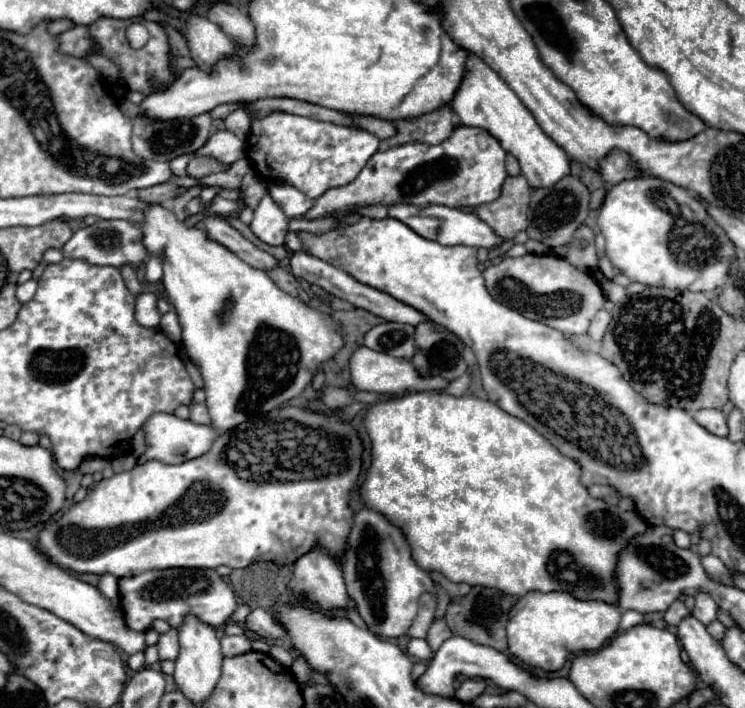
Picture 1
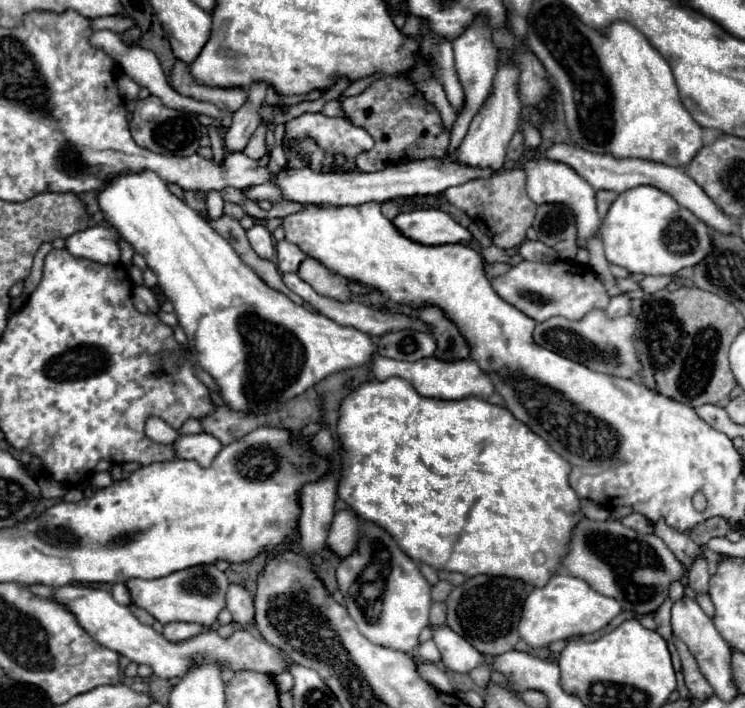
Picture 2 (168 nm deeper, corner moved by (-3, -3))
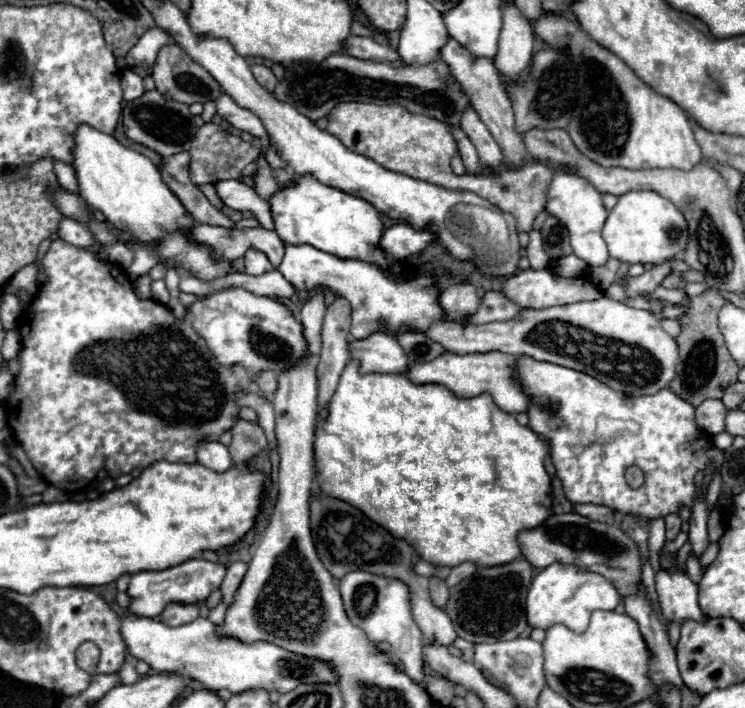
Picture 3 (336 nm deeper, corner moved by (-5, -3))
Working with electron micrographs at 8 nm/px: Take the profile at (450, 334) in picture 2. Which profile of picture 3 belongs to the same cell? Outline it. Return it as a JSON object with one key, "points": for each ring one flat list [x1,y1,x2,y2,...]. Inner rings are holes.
{"points":[[471,284,449,286,445,292,441,292,439,300,441,300,441,308,449,312,449,322,459,322,459,324,467,324,465,316,477,312,477,304,479,304,479,296]]}

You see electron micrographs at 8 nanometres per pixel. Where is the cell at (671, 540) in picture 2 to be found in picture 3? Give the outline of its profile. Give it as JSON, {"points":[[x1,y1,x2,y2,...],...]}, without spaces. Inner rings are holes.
{"points":[[669,514,665,522,667,522,667,540,675,540,677,534,681,532,681,524,683,524,681,518,677,514]]}

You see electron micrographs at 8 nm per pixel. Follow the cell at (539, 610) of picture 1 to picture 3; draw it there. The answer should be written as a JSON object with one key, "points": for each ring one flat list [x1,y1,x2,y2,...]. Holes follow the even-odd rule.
{"points":[[551,564,533,578,527,596,527,622,531,628,547,630,553,624,565,624,573,632,585,632,593,610,615,610,619,604,617,590,599,574,575,566]]}

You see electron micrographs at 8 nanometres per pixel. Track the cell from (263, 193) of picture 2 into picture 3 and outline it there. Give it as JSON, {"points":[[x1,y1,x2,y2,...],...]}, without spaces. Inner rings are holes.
{"points":[[221,180,221,182,215,182,215,186,225,206,239,212,251,212,261,226,274,230,270,205,260,198,255,188,247,186,241,180]]}

